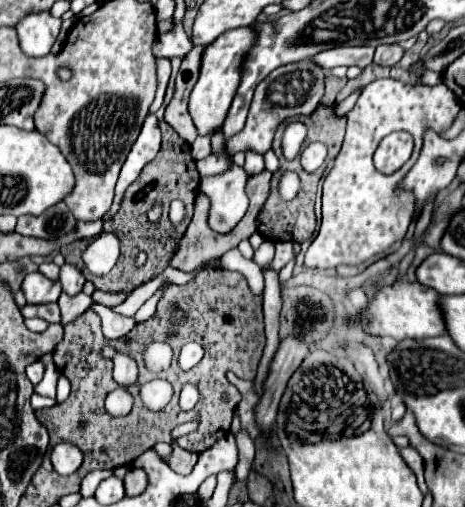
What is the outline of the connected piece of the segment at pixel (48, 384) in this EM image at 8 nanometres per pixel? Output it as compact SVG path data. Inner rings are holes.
M51 355L41 357L41 359L43 359L45 365L47 365L45 377L43 377L33 389L35 389L35 393L39 393L39 395L43 395L43 397L55 397L55 385L57 385L59 371L55 369L55 365L53 365L53 361L51 361Z

